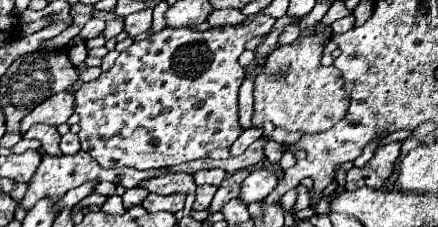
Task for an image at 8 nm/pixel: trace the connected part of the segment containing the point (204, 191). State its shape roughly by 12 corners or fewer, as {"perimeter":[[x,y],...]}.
{"perimeter":[[197,186],[193,210],[205,210],[211,204],[215,186]]}

